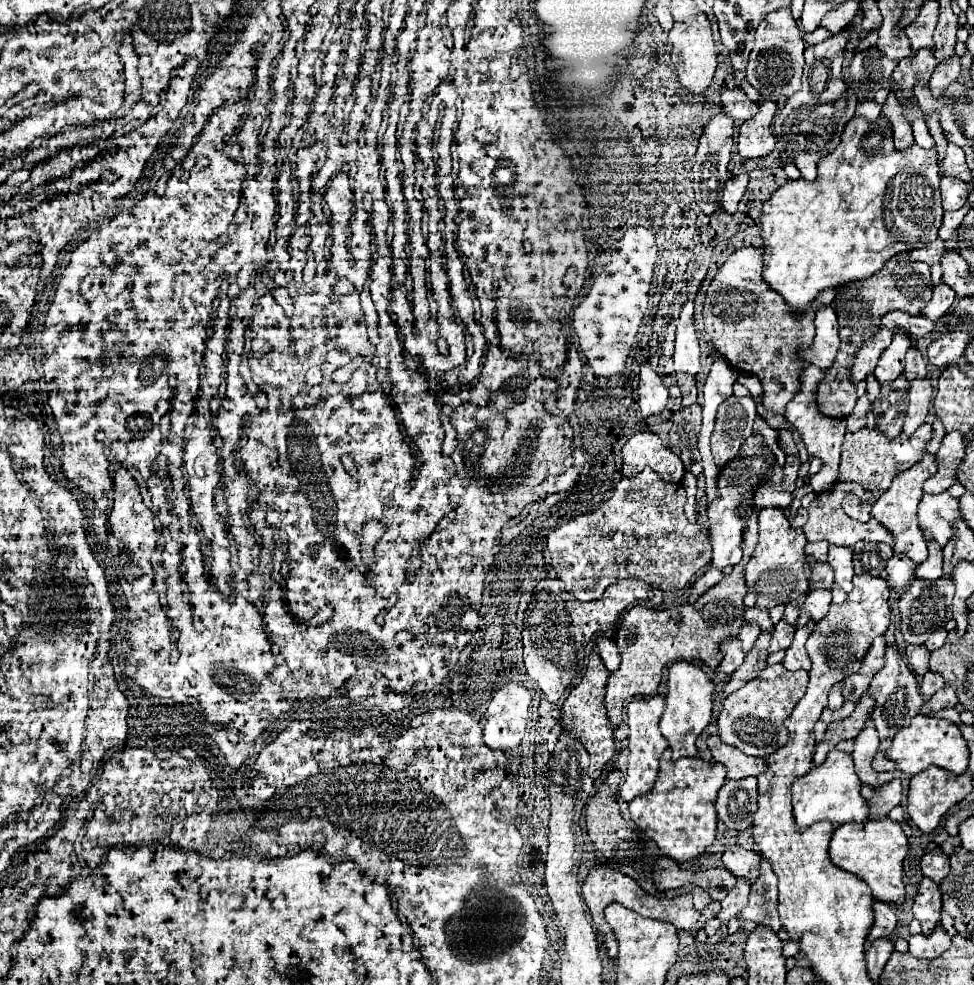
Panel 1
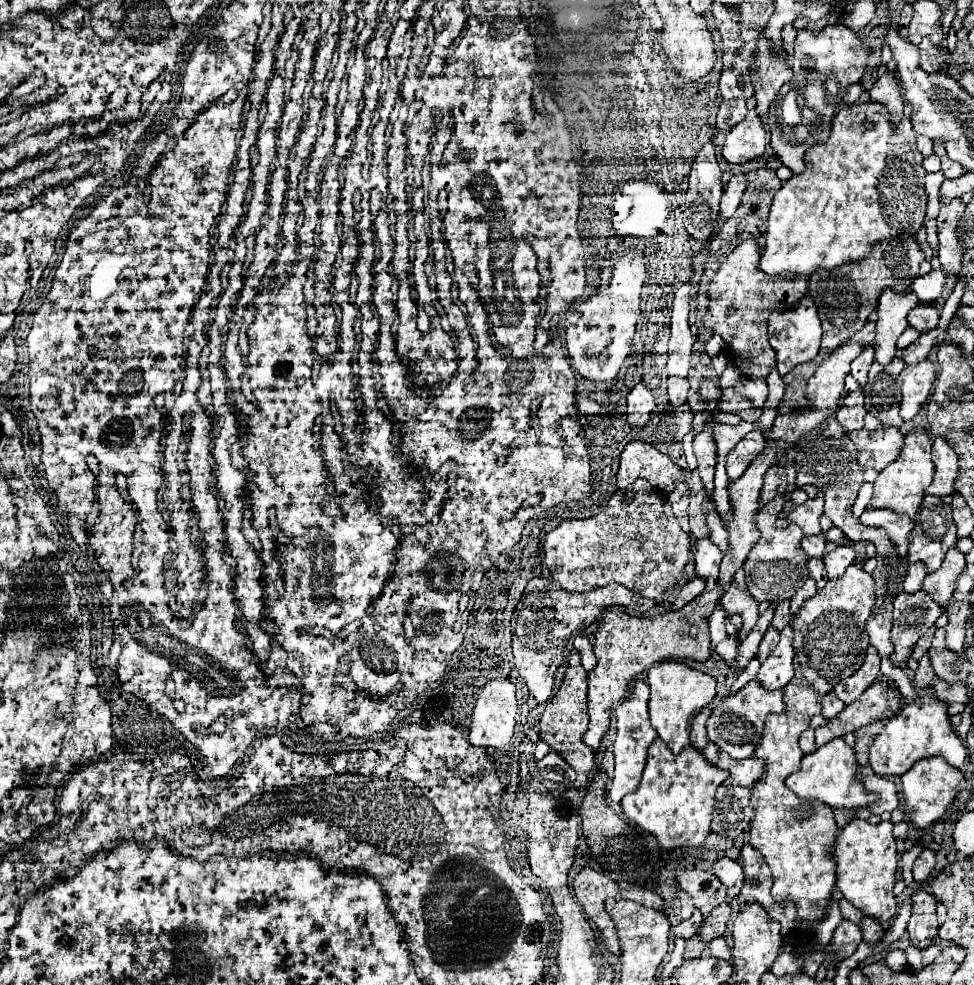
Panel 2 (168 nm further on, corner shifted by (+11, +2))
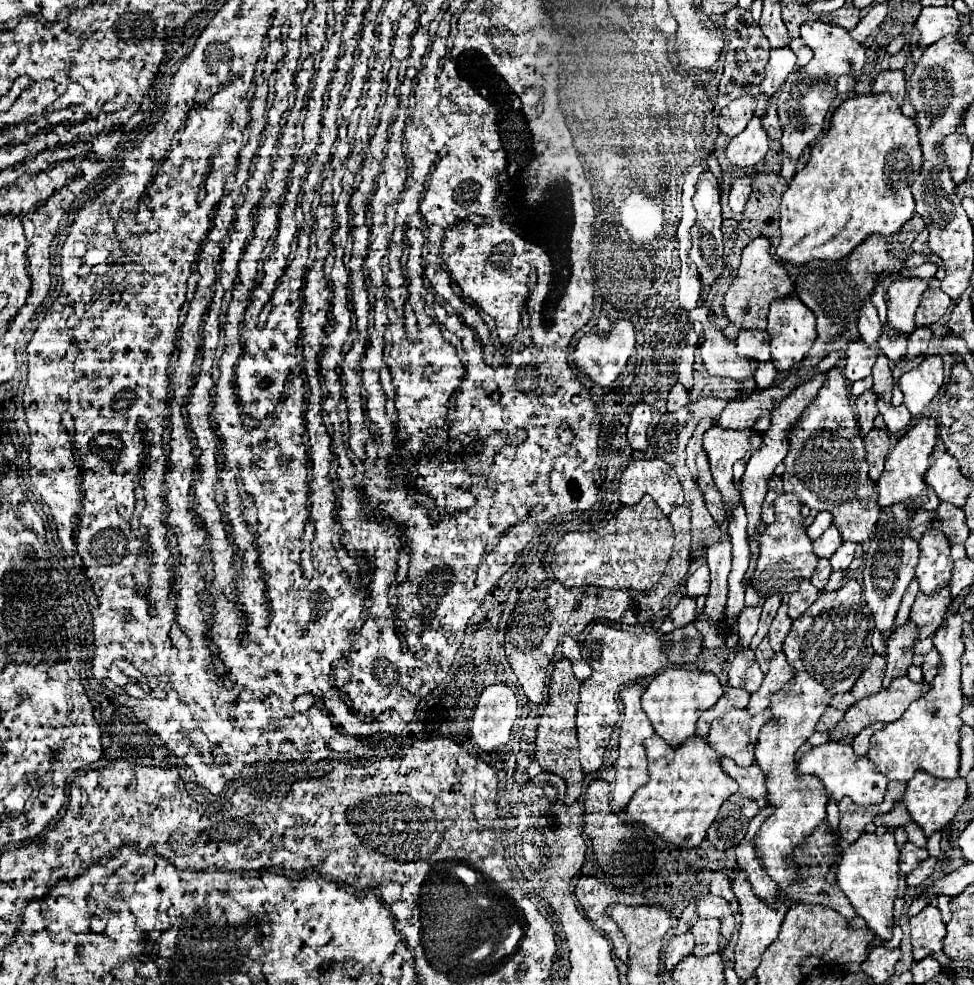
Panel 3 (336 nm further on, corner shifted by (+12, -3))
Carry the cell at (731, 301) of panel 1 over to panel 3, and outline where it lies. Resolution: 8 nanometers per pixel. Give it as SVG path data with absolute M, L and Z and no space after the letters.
M756 237L752 239L744 251L742 251L742 261L738 267L738 275L734 277L728 293L726 293L726 307L728 307L728 321L742 331L748 329L766 329L766 315L768 315L768 305L774 299L784 299L792 293L794 283L790 281L786 269L768 253L770 241L766 237Z

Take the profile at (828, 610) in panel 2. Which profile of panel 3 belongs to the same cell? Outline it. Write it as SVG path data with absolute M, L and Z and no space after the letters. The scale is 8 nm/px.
M848 579L838 591L822 591L818 599L792 621L792 627L784 641L784 653L788 665L794 669L794 683L786 683L770 703L772 721L760 729L756 743L756 763L766 775L766 803L772 815L762 823L754 845L764 871L778 883L780 889L800 883L802 873L794 863L794 851L814 833L814 829L826 819L828 797L816 781L800 781L796 777L794 753L814 733L818 719L830 705L836 693L852 689L860 673L874 657L872 649L872 617L864 605L862 587L856 579Z

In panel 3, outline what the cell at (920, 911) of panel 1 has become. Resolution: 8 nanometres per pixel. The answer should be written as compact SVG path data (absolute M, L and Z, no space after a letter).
M926 905L916 917L910 919L910 929L912 929L912 947L916 961L942 951L946 925L940 919L938 907Z

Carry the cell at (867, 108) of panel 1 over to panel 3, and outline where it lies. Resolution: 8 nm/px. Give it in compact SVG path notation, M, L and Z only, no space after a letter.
M842 75L840 79L837 79L837 95L842 97L842 95L850 95L850 93L854 93L854 85L856 85L856 81L854 81L852 77Z

